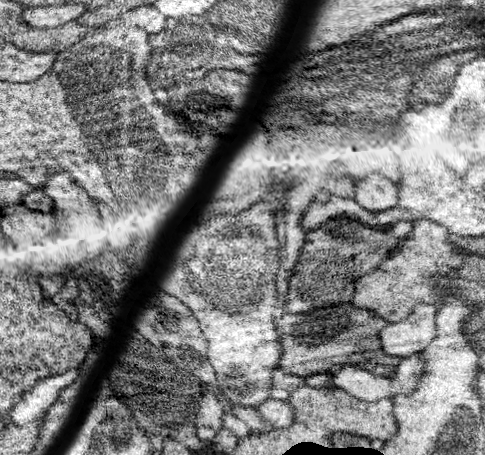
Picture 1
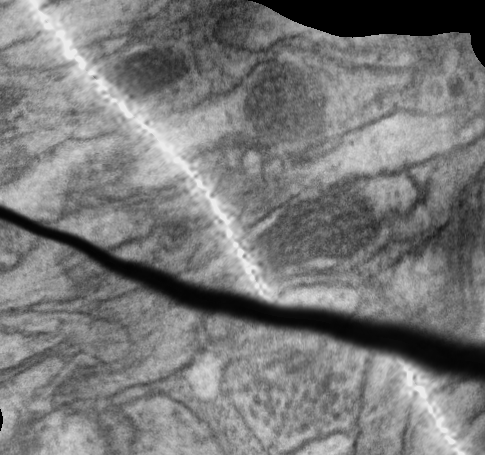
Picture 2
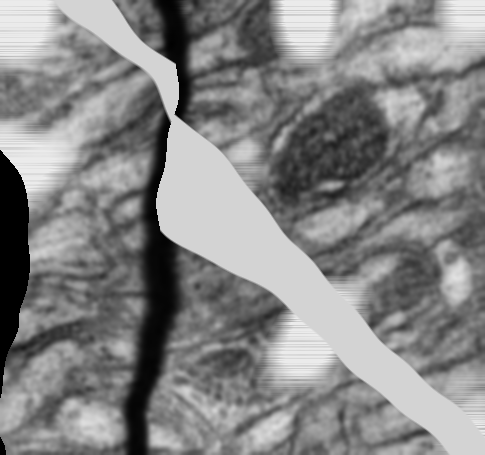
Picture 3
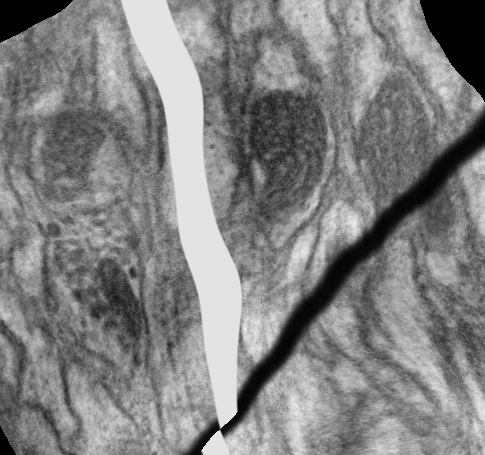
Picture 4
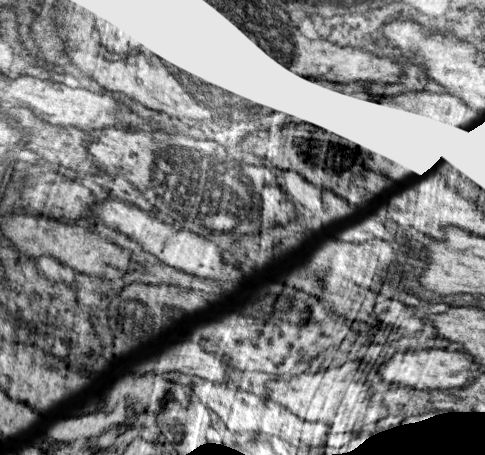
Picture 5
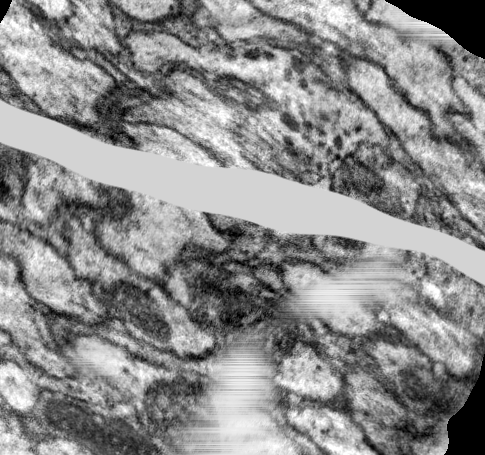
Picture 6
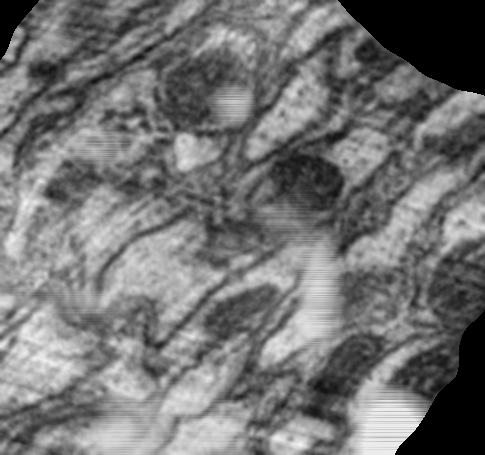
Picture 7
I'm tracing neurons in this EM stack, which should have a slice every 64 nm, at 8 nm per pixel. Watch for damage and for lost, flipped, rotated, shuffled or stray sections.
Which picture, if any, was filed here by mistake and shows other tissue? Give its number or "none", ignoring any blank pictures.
1

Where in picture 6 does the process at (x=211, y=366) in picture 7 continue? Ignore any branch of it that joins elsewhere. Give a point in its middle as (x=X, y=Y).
(x=52, y=282)

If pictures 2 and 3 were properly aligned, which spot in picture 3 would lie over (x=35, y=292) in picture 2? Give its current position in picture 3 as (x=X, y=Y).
(x=42, y=263)

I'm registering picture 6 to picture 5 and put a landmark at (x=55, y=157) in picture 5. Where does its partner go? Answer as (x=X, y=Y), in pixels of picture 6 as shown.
(x=373, y=384)

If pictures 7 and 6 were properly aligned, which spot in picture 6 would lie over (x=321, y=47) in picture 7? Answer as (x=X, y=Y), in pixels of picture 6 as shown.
(x=405, y=339)

